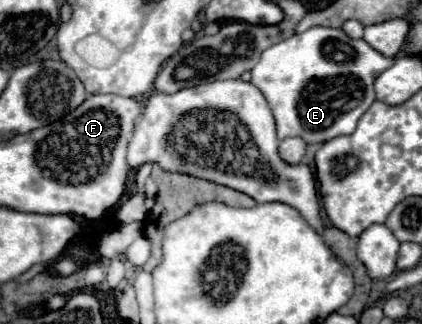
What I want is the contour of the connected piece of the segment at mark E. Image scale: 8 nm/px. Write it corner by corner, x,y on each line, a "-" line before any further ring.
311,27
305,33
291,35
289,39
275,43
267,51
263,51
259,63
251,69
251,83
263,93
273,111
279,141
287,137
301,137
307,145
317,145
331,141
339,135
351,135
357,129
361,115
375,101
375,77
381,75
387,67
391,67
393,61
395,59
379,55
363,39
347,37
343,29

